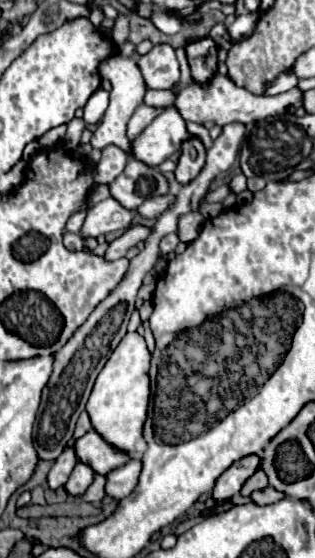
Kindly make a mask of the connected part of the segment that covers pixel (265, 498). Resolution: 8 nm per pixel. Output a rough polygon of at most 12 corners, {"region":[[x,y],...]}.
{"region":[[271,488],[255,490],[251,500],[259,506],[275,504],[285,494]]}

